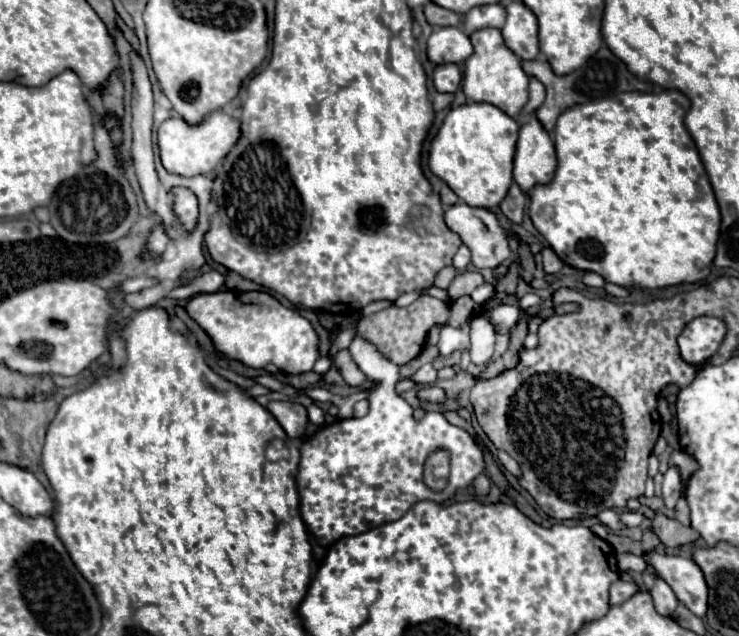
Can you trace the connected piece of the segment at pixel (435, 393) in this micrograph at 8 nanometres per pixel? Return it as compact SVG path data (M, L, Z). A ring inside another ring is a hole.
M429 387L429 389L421 389L419 391L419 399L423 403L441 403L445 399L445 393L439 387Z

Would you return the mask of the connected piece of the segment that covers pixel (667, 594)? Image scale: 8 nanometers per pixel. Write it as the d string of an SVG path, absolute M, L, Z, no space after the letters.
M655 575L655 585L659 585L659 593L653 593L653 601L655 601L657 613L671 617L675 613L679 601L677 601L673 589L659 575Z

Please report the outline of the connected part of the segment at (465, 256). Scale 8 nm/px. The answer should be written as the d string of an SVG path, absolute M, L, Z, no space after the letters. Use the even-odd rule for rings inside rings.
M461 245L459 251L457 251L455 257L453 257L453 267L455 267L457 271L463 271L463 269L469 265L469 261L471 261L471 253L469 253L469 249L467 249L465 245Z

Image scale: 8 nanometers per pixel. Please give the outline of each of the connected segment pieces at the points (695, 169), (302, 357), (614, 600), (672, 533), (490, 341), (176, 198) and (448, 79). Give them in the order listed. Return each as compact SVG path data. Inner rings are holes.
M663 89L659 93L617 93L613 97L605 97L599 101L589 103L577 103L565 109L555 127L555 149L557 149L557 169L551 183L535 185L531 191L531 203L529 203L529 217L535 225L535 229L547 239L551 249L559 255L561 261L575 269L583 271L595 271L605 277L607 283L615 283L621 287L643 287L643 289L657 289L677 283L695 283L709 275L709 265L715 257L715 245L719 239L719 227L721 227L721 213L719 205L715 201L709 177L705 173L705 167L701 163L701 157L697 153L695 141L691 139L689 131L683 125L683 115L687 113L689 99L675 89Z
M201 293L187 303L187 313L209 333L223 355L253 369L273 363L285 373L307 373L319 359L319 335L313 325L267 293Z
M617 579L613 585L611 585L611 605L619 605L619 603L625 603L631 595L635 595L639 591L639 587L633 583L633 581L621 581Z
M661 513L653 519L653 531L667 547L681 547L699 539L699 533L693 527L683 527L677 519L667 519Z
M475 317L471 321L471 363L485 367L491 361L495 347L495 331L485 317Z
M173 187L171 195L173 195L171 211L177 217L177 221L181 223L181 229L193 231L197 227L197 217L199 217L195 193L187 187Z
M455 63L437 65L433 71L433 83L441 93L455 93L461 83L461 73Z

